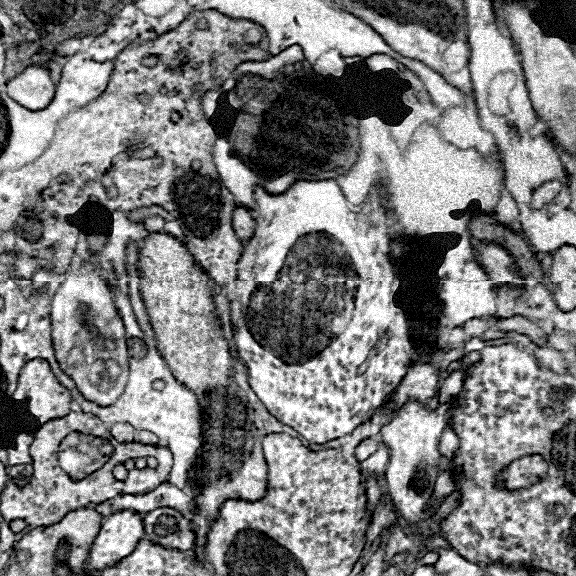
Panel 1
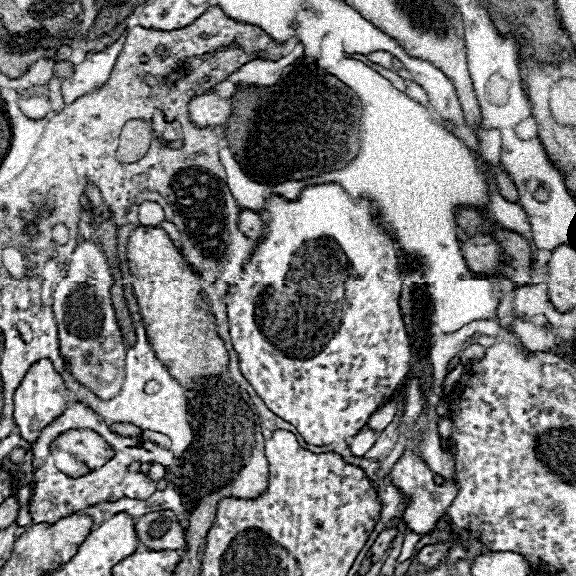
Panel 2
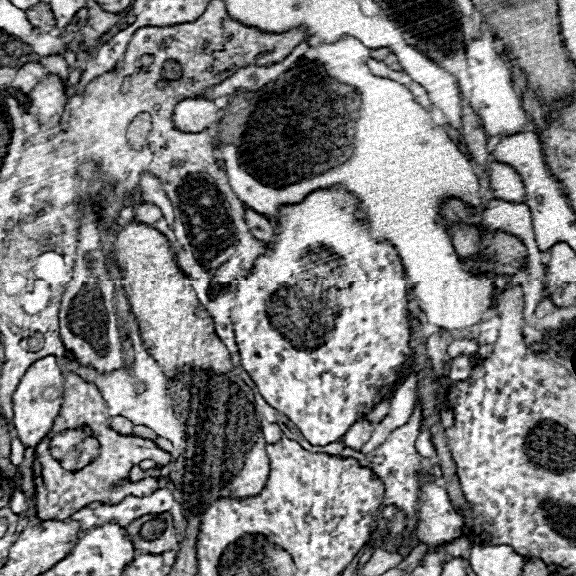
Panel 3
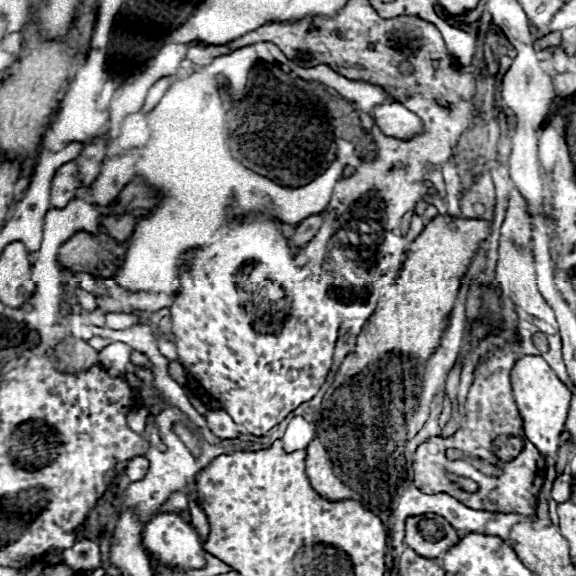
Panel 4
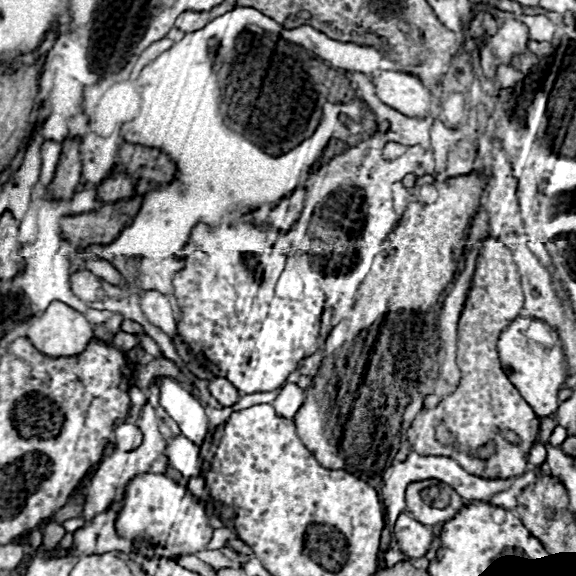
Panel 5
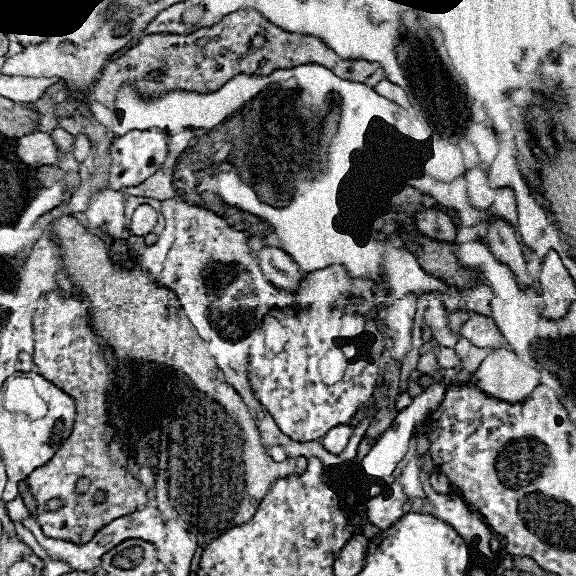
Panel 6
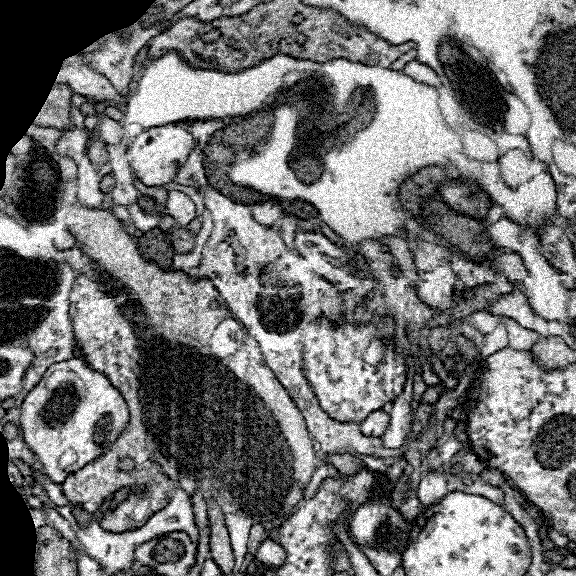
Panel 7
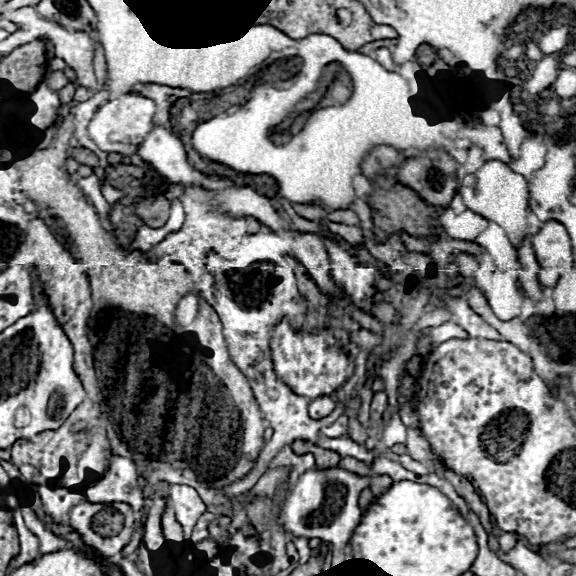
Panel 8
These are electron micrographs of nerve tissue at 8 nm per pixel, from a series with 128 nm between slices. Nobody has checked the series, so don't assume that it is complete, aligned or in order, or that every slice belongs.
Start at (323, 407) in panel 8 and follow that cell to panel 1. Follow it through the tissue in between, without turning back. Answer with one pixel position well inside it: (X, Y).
(369, 446)

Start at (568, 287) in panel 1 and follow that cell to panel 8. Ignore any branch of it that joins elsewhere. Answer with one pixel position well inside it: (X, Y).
(553, 247)

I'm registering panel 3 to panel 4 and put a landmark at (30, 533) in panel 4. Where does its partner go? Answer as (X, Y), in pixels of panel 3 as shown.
(545, 533)

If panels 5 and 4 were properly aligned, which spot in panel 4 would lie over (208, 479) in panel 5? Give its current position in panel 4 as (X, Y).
(212, 509)

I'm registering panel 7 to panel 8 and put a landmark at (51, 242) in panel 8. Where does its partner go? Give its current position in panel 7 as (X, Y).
(88, 278)

